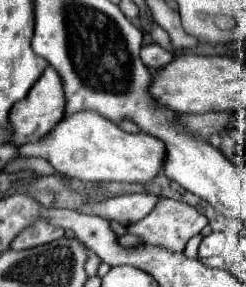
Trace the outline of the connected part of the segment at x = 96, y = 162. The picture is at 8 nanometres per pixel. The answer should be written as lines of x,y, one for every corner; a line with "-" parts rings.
74,112
46,136
20,146
22,156
46,158
60,174
84,182
150,182
162,170
164,144
146,134
128,134
98,112

